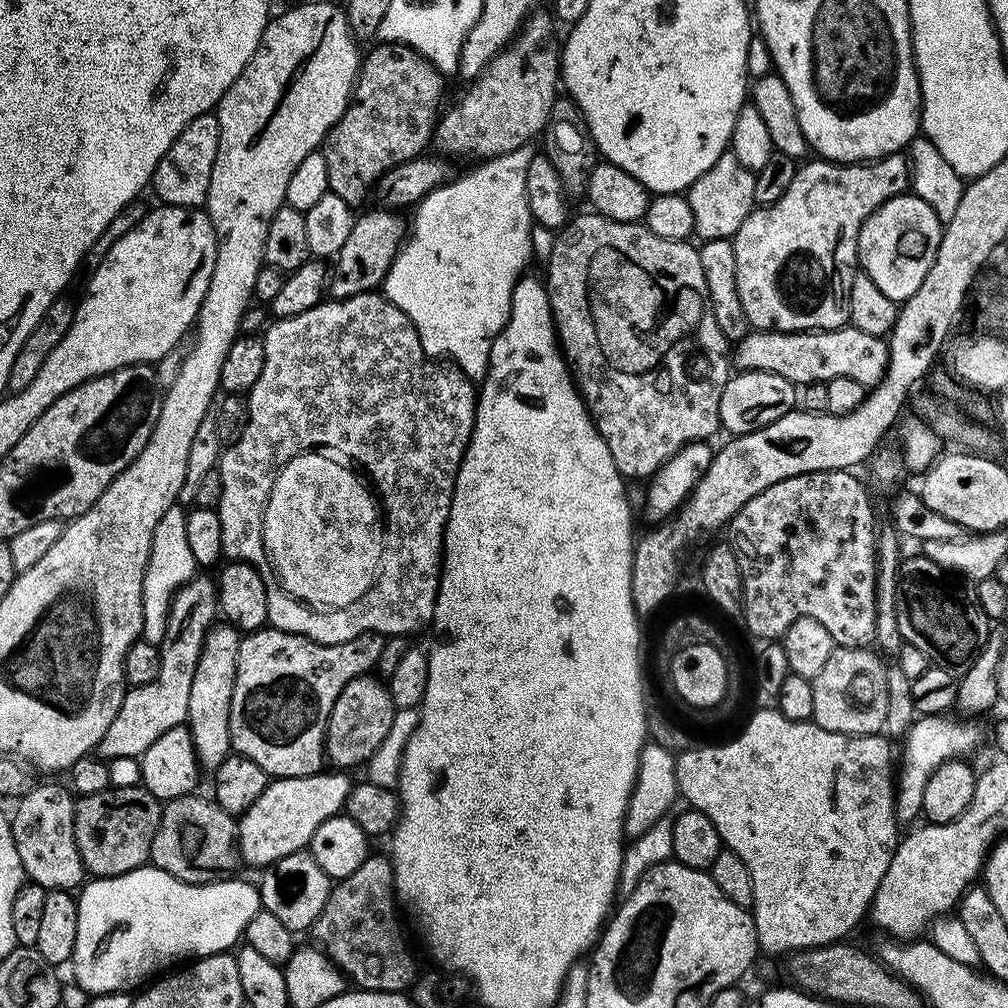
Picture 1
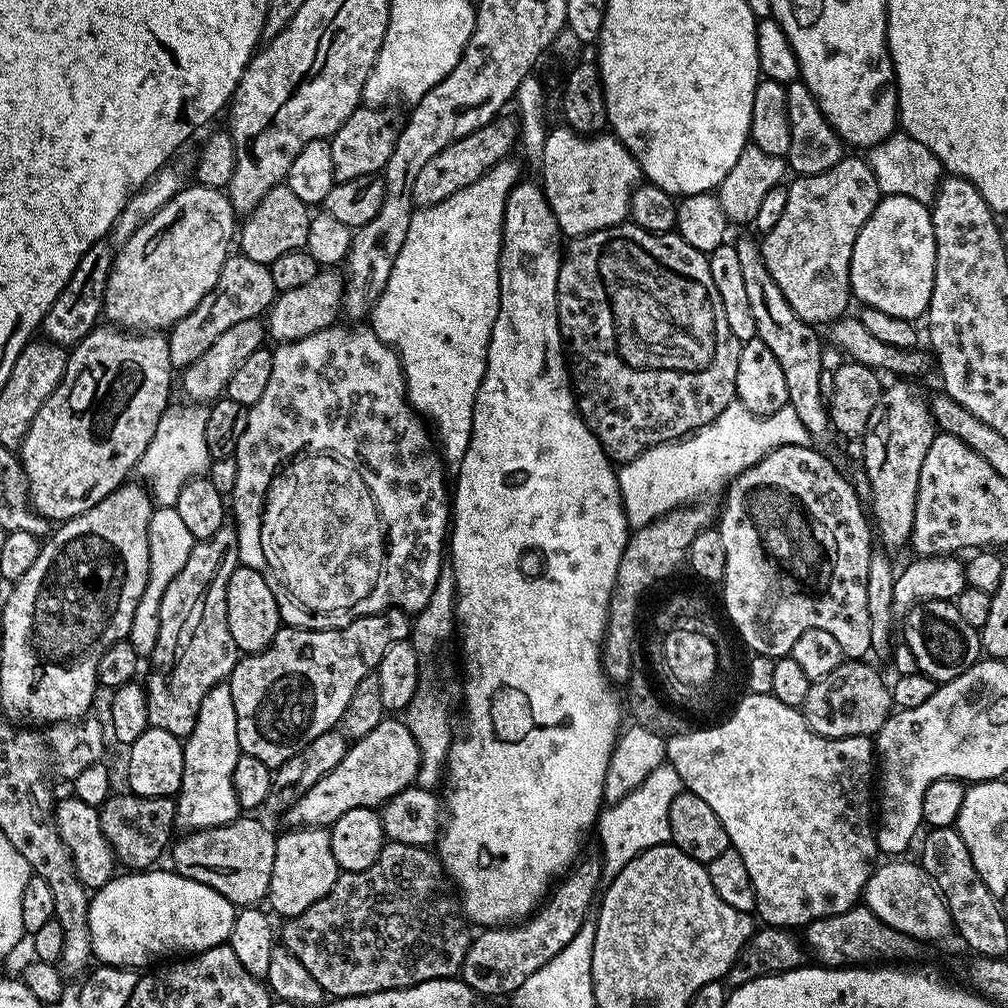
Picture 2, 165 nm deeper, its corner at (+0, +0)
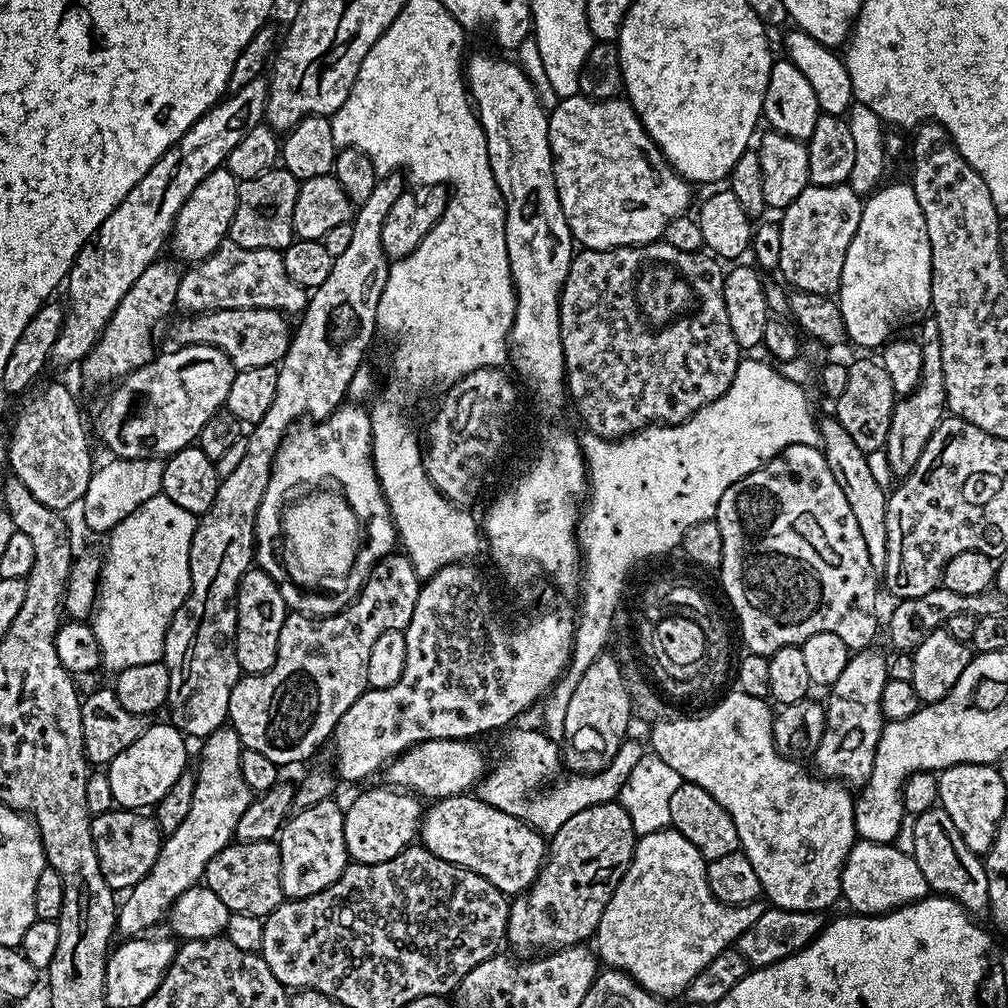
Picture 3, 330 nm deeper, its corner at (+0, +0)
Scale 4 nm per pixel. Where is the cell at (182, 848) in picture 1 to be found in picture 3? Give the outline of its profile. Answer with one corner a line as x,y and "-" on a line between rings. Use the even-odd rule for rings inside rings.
263,840
262,842
233,842
227,844
210,862
204,871
203,883
222,902
226,902
229,913
250,914
261,918
269,916
277,906
284,903
286,897
282,890
282,858
280,857
280,845
276,840

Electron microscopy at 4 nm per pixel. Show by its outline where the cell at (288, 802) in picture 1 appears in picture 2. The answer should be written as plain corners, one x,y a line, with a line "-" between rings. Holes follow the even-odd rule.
386,718
370,730
361,740
349,747
348,753
326,774
326,778
318,778
298,802
294,802
288,811
283,813
282,820
288,826
306,828
328,828
346,810
359,808
379,809
394,794
413,787
420,769
420,751
418,742
414,742
414,734
410,734
408,725
400,718

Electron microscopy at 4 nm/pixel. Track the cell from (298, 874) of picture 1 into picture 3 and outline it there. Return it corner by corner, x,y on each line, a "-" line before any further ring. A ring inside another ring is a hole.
329,798
310,810
289,815
278,833
282,858
282,890
290,900
318,894
336,881
350,863
344,837
344,808

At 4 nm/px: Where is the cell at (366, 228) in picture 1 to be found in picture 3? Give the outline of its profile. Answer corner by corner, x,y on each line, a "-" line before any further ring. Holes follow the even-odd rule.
231,308
217,312
184,314
179,318
181,320
172,328
172,336
177,345
205,344
221,348
237,370
250,366
279,365
292,340
293,329
290,324
288,328
289,317
285,313
265,308

